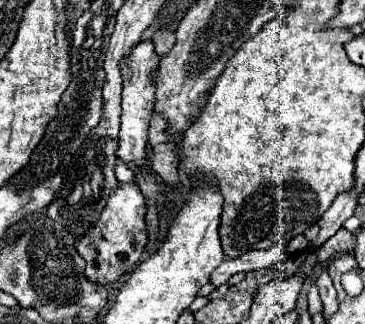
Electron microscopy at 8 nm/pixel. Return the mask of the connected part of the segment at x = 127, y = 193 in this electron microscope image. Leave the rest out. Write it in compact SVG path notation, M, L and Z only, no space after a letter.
M119 182L119 186L111 192L99 220L93 228L89 228L83 238L77 242L79 254L87 260L85 276L95 284L111 284L123 278L133 270L143 258L143 250L147 244L147 226L145 226L145 198L135 182Z

